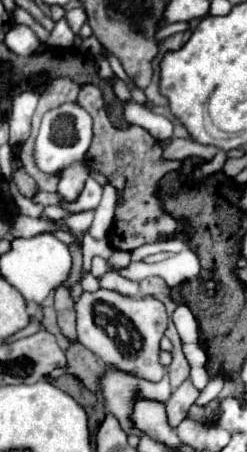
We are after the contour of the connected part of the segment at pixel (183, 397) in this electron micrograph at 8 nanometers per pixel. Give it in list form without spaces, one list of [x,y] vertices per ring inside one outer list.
[[[186,379],[174,393],[172,397],[166,401],[166,413],[168,413],[168,423],[172,427],[176,427],[182,419],[186,419],[186,413],[190,409],[190,405],[198,399],[200,391],[196,391],[196,387],[192,385],[190,379]]]

